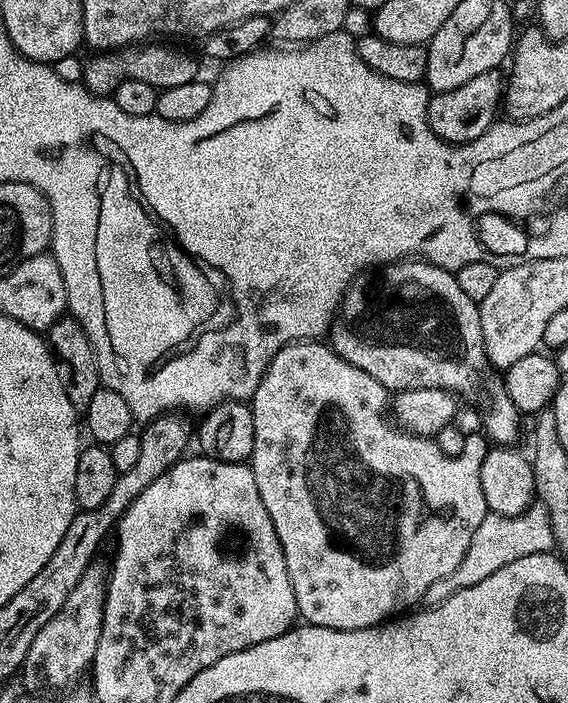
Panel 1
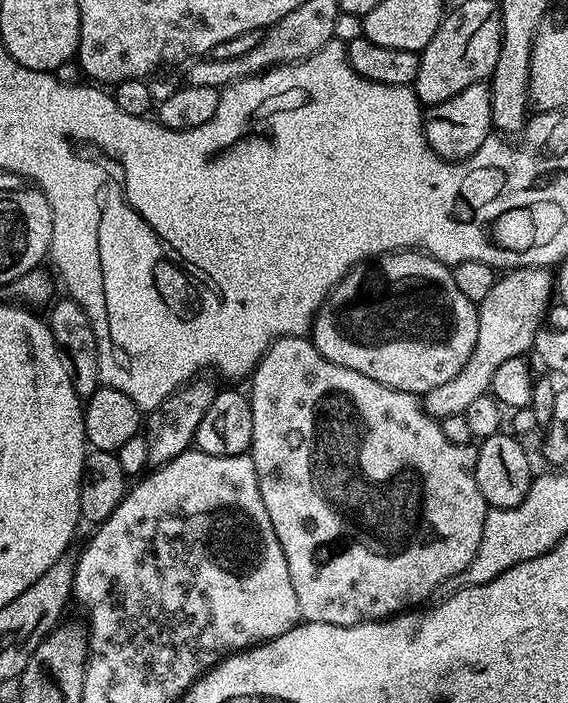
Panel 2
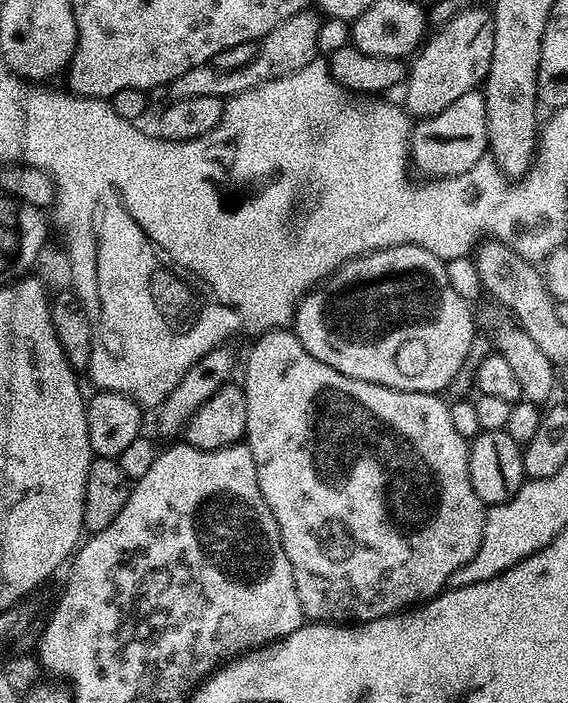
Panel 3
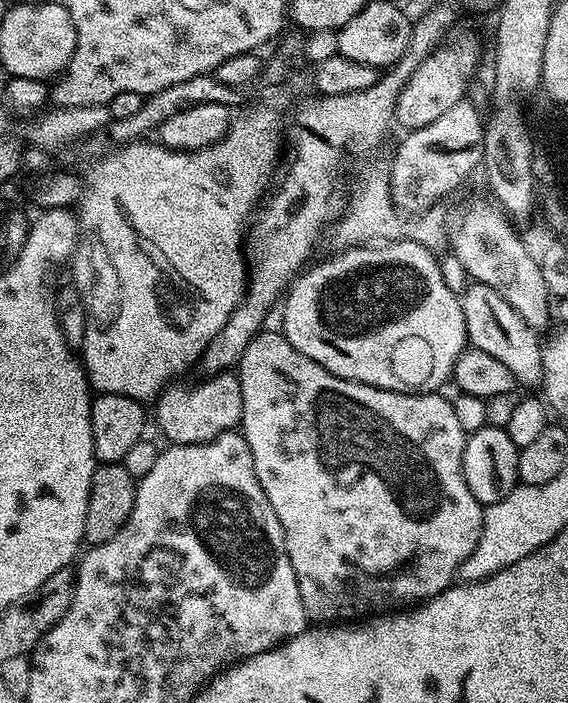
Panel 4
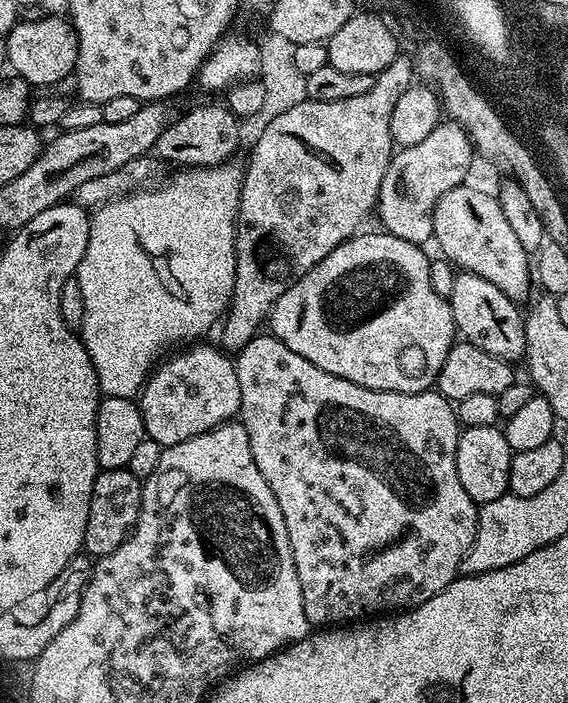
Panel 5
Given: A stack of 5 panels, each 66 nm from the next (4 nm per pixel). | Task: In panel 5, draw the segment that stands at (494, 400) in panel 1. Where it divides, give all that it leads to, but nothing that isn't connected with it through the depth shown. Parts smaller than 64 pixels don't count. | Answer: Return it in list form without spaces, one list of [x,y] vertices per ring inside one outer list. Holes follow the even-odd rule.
[[[364,230],[348,240],[343,240],[334,250],[330,250],[330,254],[326,254],[326,258],[322,258],[322,262],[318,262],[318,266],[314,266],[301,280],[294,282],[294,286],[290,286],[290,290],[286,290],[286,294],[282,294],[282,298],[278,298],[278,302],[272,307],[270,332],[286,346],[290,346],[294,354],[302,354],[306,362],[314,362],[314,366],[338,378],[346,378],[358,386],[383,392],[427,392],[435,385],[438,374],[442,370],[442,362],[446,362],[446,354],[450,354],[453,343],[457,339],[454,314],[451,312],[449,301],[440,296],[438,290],[434,290],[434,282],[430,282],[430,256],[424,253],[425,249],[421,245],[411,244],[402,238],[391,236],[389,232],[375,231]]]

